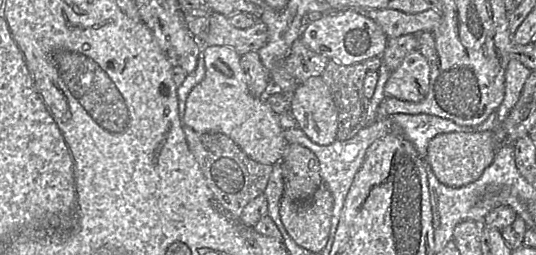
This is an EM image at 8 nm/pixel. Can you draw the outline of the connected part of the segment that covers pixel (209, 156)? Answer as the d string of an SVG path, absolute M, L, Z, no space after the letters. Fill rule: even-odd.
M184 126L183 130L189 149L199 164L208 187L220 204L233 216L239 218L244 207L251 200L263 195L274 166L252 160L224 134L197 132L187 126Z

